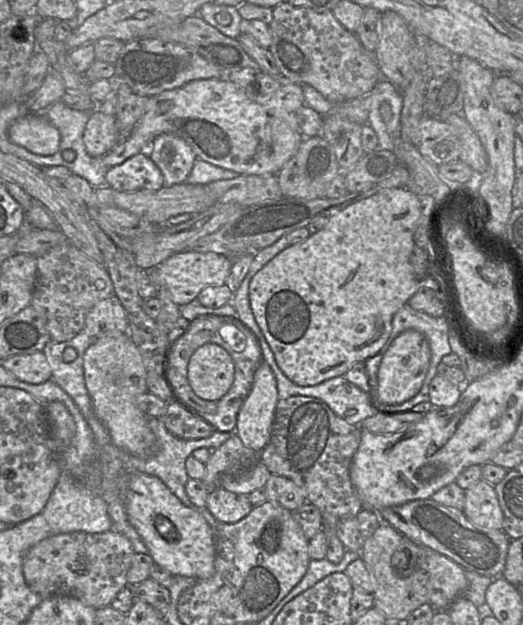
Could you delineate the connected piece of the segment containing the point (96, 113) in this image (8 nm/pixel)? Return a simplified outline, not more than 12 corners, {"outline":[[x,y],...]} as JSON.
{"outline":[[89,112],[83,142],[99,158],[120,143],[116,117]]}

